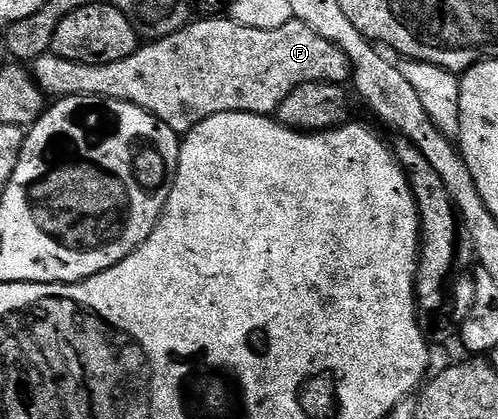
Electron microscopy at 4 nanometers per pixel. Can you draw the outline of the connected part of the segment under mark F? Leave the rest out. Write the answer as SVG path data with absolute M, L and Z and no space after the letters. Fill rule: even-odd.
M204 17L189 22L178 33L165 39L154 39L137 47L130 57L106 65L82 65L78 61L66 61L66 57L54 54L39 55L31 60L32 80L44 92L45 96L65 99L66 97L102 97L114 101L126 101L146 109L162 125L170 125L177 133L192 131L206 117L218 113L254 113L255 115L275 116L276 111L298 89L298 85L307 83L349 82L352 62L326 37L314 33L310 25L290 22L278 29L250 29L238 25L231 17Z

